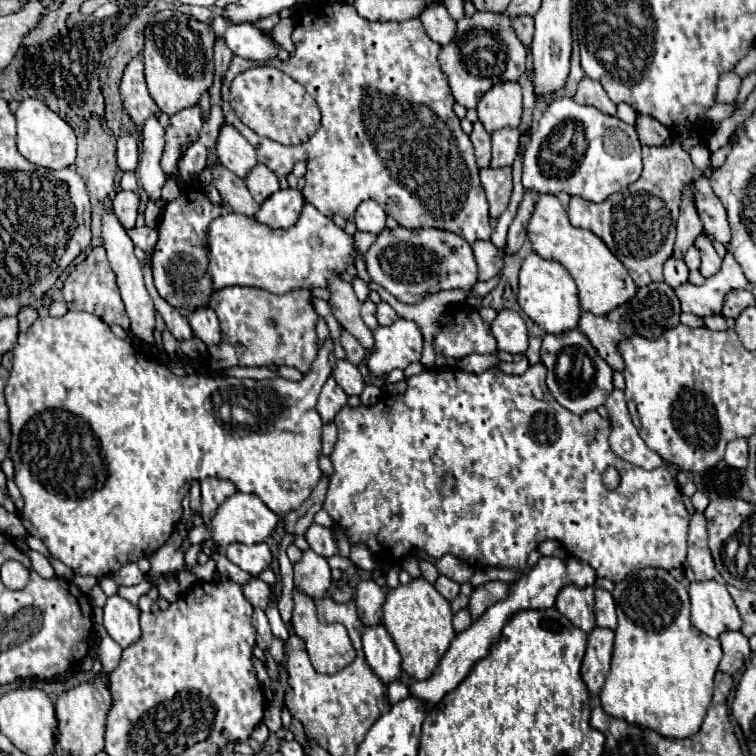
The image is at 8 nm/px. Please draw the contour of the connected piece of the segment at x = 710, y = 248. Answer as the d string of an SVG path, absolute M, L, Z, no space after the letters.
M700 233L700 235L696 237L694 245L698 247L698 251L700 251L700 255L702 255L700 273L702 273L704 277L712 277L712 275L720 269L722 259L718 257L718 253L716 253L716 249L714 249L714 245L710 243L710 239L708 239L706 233Z

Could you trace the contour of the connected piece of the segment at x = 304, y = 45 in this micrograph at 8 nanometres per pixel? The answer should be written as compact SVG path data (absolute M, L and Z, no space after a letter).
M326 3L326 5L320 5L320 7L310 7L304 17L300 19L300 23L296 25L294 33L292 33L292 41L296 45L296 53L288 59L288 63L282 63L280 59L272 59L268 61L266 65L272 65L280 71L284 71L286 75L290 75L292 79L296 79L300 85L304 85L304 89L314 97L314 101L318 103L320 107L320 113L322 113L322 123L320 123L320 129L316 131L316 135L306 141L304 145L296 145L296 147L286 147L286 145L280 145L276 141L270 141L268 137L260 137L256 135L252 129L248 129L238 117L236 117L236 111L230 107L230 101L228 101L228 85L232 85L232 81L236 79L236 75L240 75L242 71L250 69L250 67L256 67L260 63L256 61L248 61L248 59L242 59L242 57L234 57L232 63L230 63L230 69L224 77L224 83L222 83L222 109L224 109L224 119L226 123L232 123L246 139L248 143L256 149L258 153L258 163L264 163L268 169L272 169L272 173L275 173L278 177L288 177L291 173L294 165L302 159L308 159L308 171L306 171L306 189L304 189L304 195L306 199L316 207L320 209L324 215L332 217L332 215L342 215L344 219L354 219L354 213L358 209L358 205L366 199L374 199L376 203L380 203L380 207L386 211L386 215L394 217L402 227L406 229L422 229L422 227L434 227L434 229L444 229L444 231L450 231L450 233L456 233L460 235L462 239L466 239L470 245L478 239L484 239L488 241L490 239L490 215L488 215L488 203L486 203L486 195L484 195L484 189L480 185L480 179L478 179L478 165L476 165L476 159L474 159L474 147L472 147L472 141L470 137L462 131L460 127L460 119L456 117L454 113L454 97L450 93L450 85L448 85L448 79L444 77L442 69L440 69L440 63L438 63L438 51L440 51L440 45L436 45L434 41L428 41L428 35L424 33L422 25L418 19L406 19L406 21L386 21L386 23L372 23L364 17L360 17L356 13L356 9L350 5L350 3Z

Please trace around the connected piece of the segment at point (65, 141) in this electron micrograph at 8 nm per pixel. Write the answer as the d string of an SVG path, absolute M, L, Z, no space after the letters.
M28 97L28 99L20 101L20 107L14 115L16 115L16 123L18 123L16 147L30 163L46 167L46 169L64 169L76 161L74 129L60 115L56 115L44 101Z

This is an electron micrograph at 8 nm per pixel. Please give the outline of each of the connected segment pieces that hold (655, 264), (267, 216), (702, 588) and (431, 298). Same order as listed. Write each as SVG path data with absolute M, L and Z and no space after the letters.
M672 143L666 147L642 147L642 161L644 171L640 179L626 191L608 197L608 201L602 201L600 205L592 205L590 201L572 197L568 209L570 223L598 235L628 269L632 281L638 287L664 281L664 263L674 253L680 185L684 185L684 181L692 181L698 173L690 155L680 147L680 143Z
M280 189L260 205L258 213L254 213L254 219L272 229L286 229L296 223L302 205L304 197L298 189Z
M694 581L688 587L692 601L692 625L710 637L742 627L738 609L726 589L716 581Z
M360 257L354 259L354 267L358 269L358 275L360 275L364 281L370 283L370 289L376 289L376 291L382 295L382 299L384 299L386 303L390 303L392 309L394 309L400 317L412 319L412 321L416 321L416 323L420 325L422 335L424 335L424 353L422 353L422 359L420 359L420 361L422 361L424 367L432 369L432 367L434 367L434 359L436 359L436 353L434 353L434 349L432 349L432 339L434 339L434 335L438 333L438 317L440 317L442 311L446 311L448 305L464 303L464 301L468 299L468 295L470 295L472 289L440 291L440 293L428 295L426 299L422 299L422 301L416 303L416 305L404 305L404 303L400 303L396 297L392 297L388 291L380 289L378 285L374 285L374 283L370 281L370 277L368 277L368 273L366 273L364 263L362 263Z

